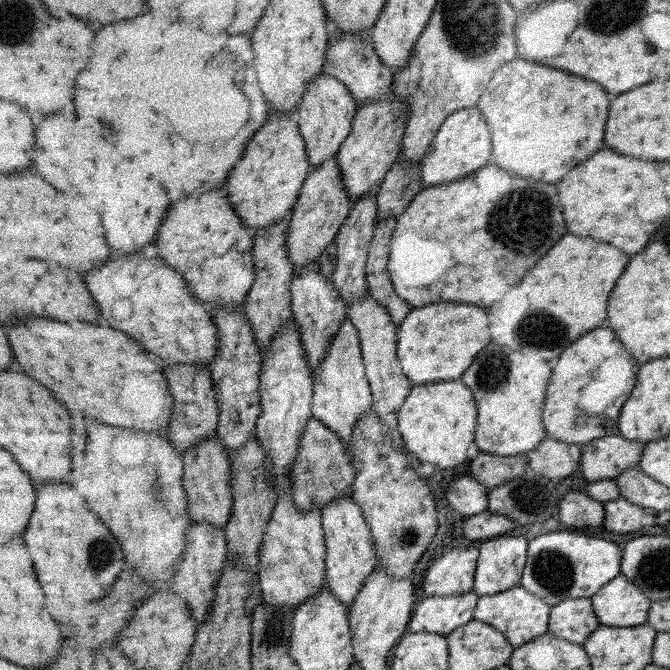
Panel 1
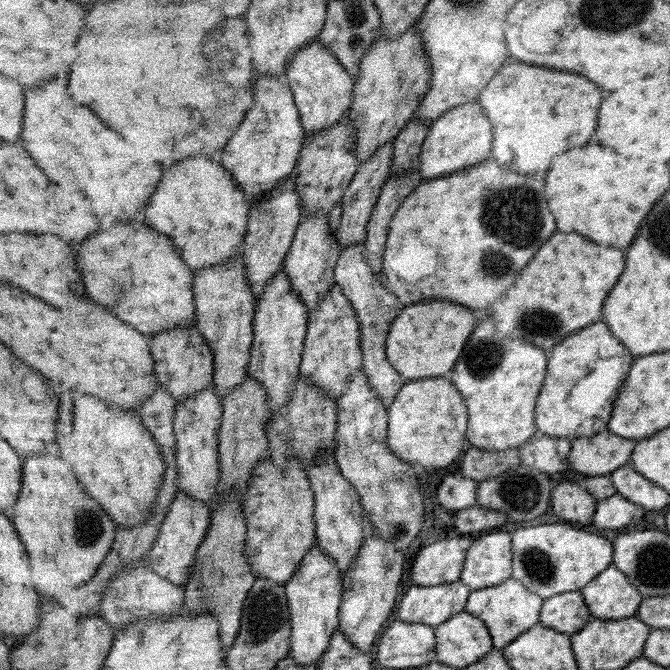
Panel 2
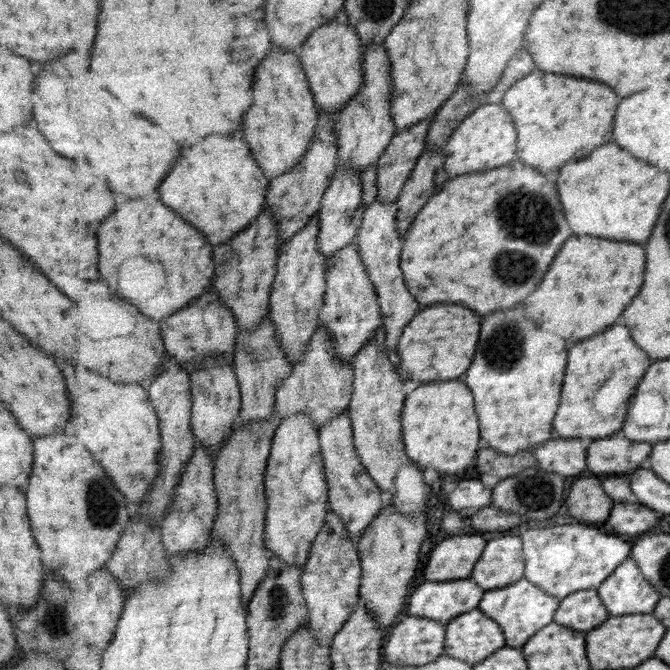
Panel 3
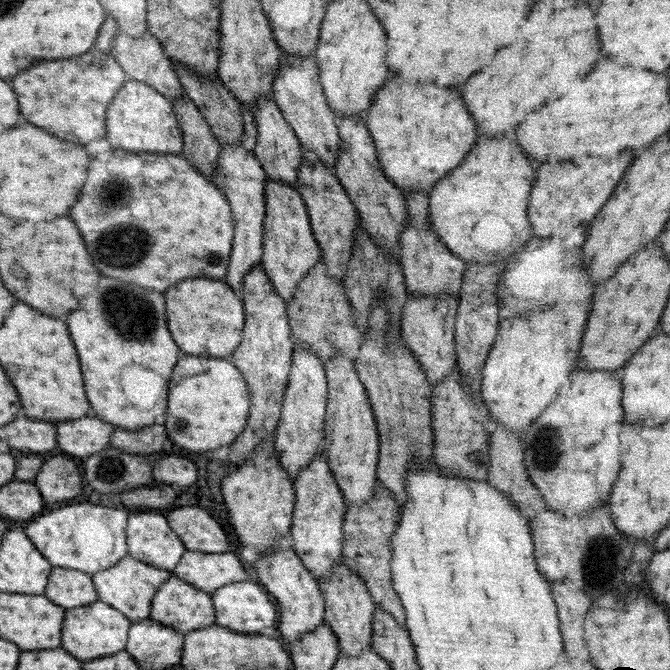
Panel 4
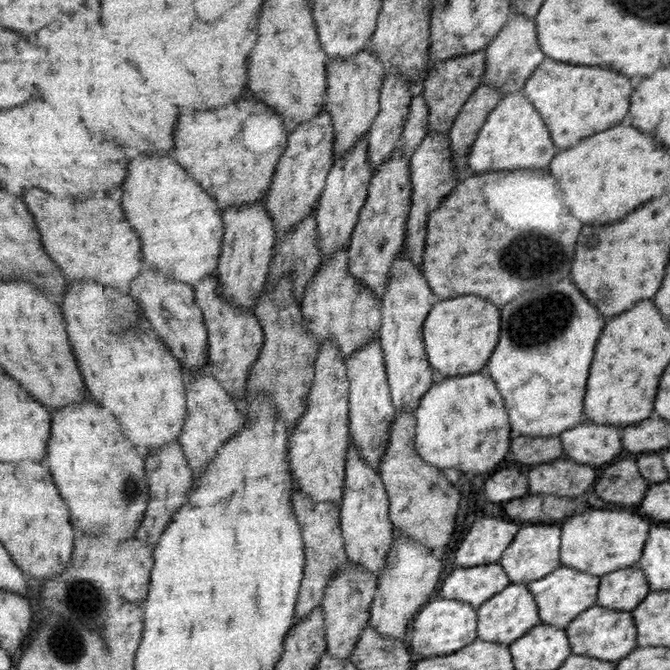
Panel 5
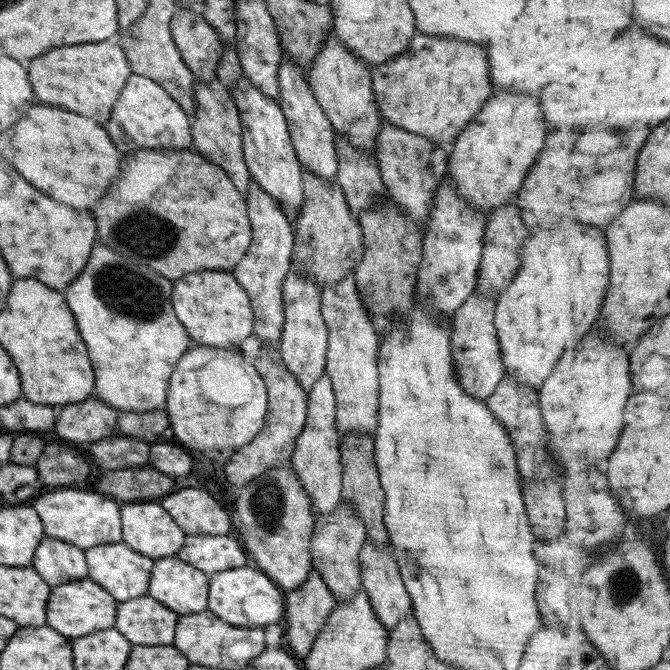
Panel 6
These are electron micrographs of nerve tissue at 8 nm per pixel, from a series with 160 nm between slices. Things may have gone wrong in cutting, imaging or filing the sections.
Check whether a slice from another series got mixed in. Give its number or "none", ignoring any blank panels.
none

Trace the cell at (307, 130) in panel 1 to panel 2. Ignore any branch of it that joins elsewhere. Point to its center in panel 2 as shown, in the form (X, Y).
(324, 90)

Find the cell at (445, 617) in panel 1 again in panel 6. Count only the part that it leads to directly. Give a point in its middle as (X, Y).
(210, 554)

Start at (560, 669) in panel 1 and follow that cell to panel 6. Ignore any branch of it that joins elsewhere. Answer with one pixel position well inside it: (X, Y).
(78, 607)

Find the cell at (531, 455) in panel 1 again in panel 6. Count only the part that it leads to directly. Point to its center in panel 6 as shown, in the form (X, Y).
(91, 421)

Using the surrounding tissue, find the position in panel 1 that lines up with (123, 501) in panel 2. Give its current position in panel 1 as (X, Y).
(136, 511)

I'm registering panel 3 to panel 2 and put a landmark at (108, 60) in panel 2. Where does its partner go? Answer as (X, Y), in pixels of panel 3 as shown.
(127, 57)

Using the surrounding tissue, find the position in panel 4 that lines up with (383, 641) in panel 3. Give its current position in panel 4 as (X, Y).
(273, 613)

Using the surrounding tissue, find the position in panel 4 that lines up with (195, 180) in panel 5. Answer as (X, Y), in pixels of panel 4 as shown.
(455, 139)

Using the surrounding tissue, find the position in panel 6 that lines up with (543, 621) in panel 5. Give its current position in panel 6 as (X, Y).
(145, 599)

